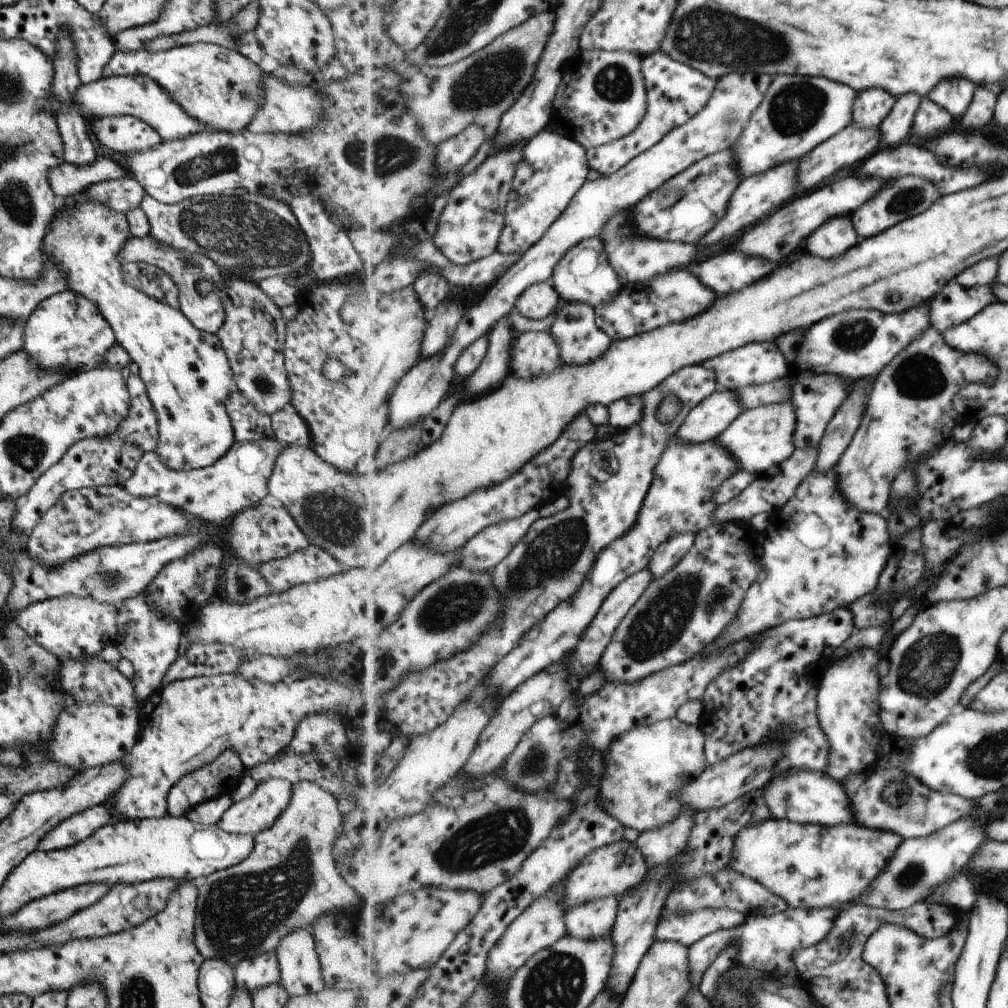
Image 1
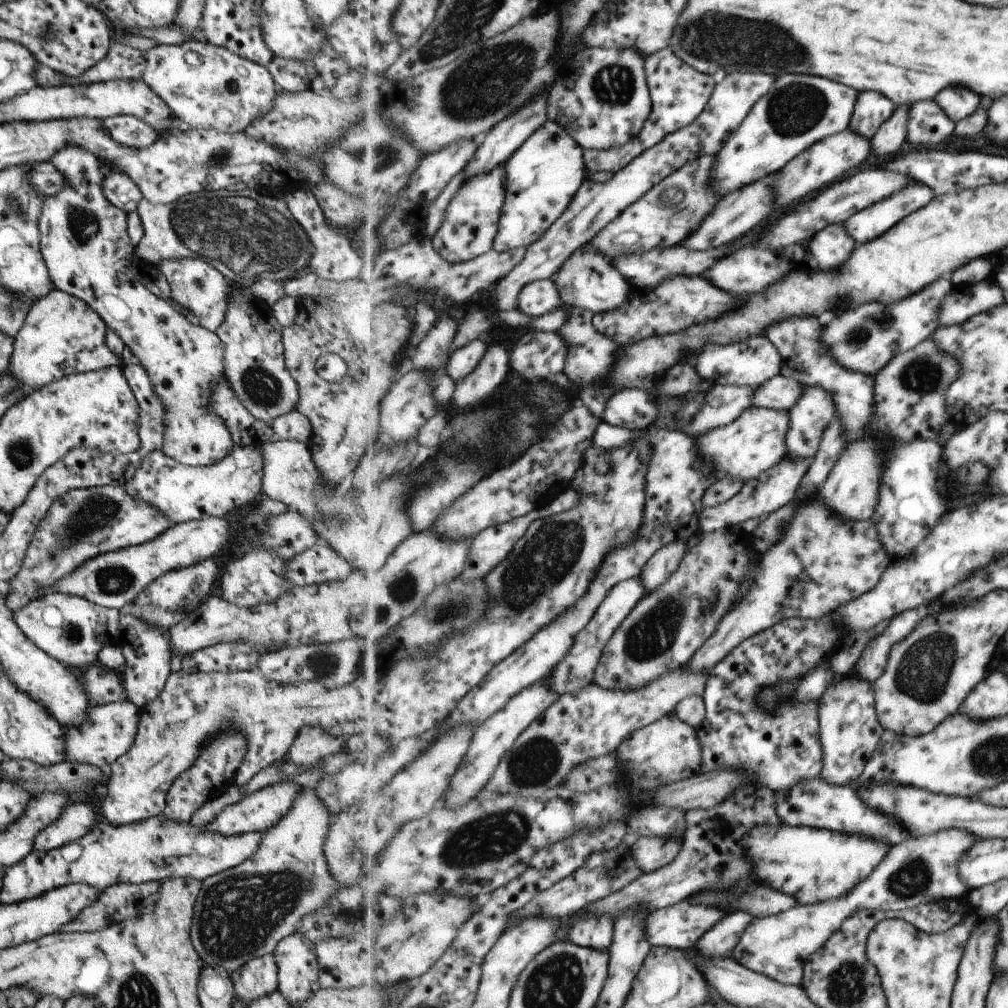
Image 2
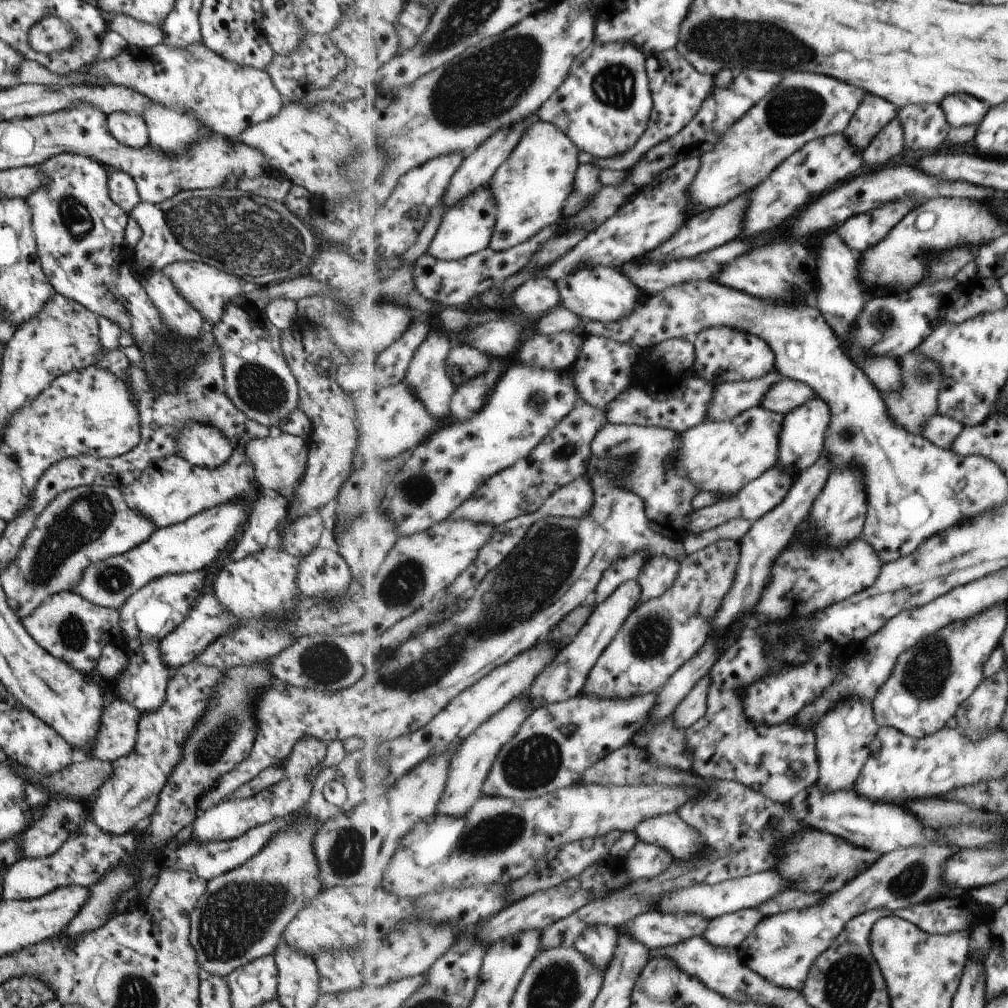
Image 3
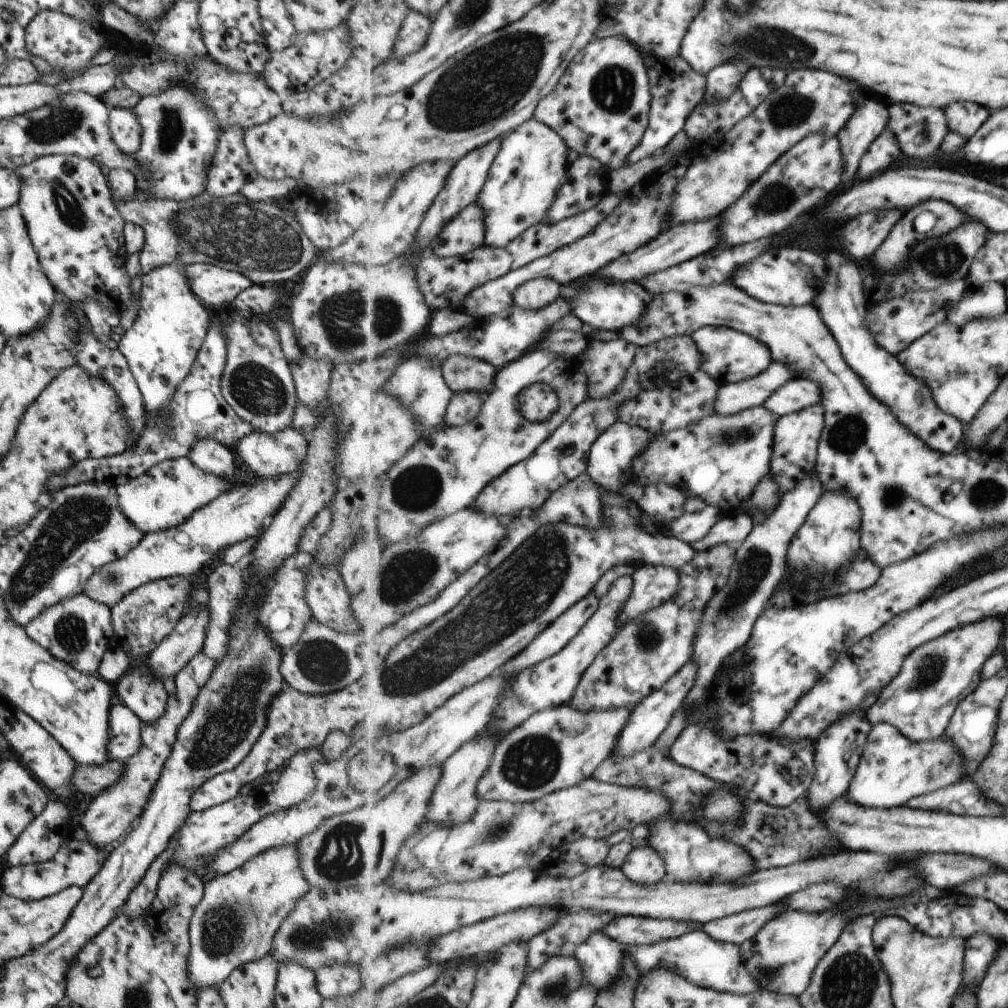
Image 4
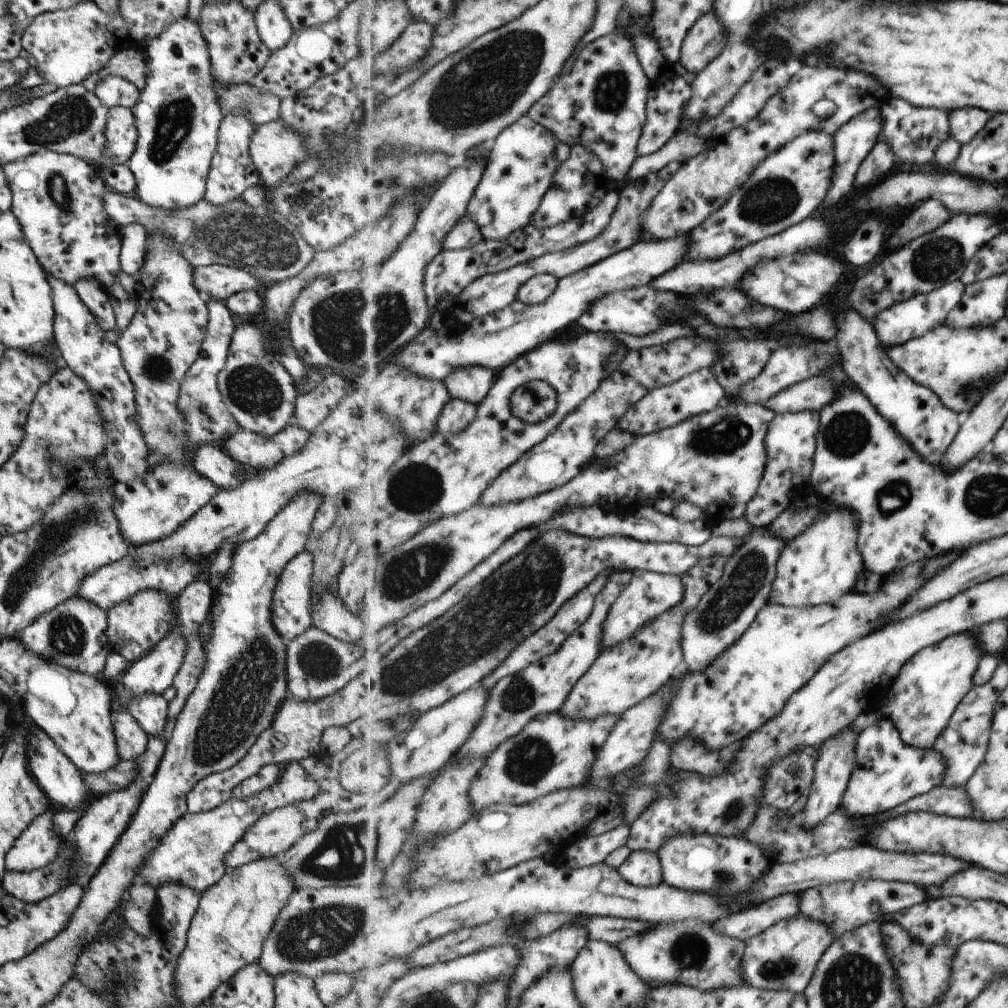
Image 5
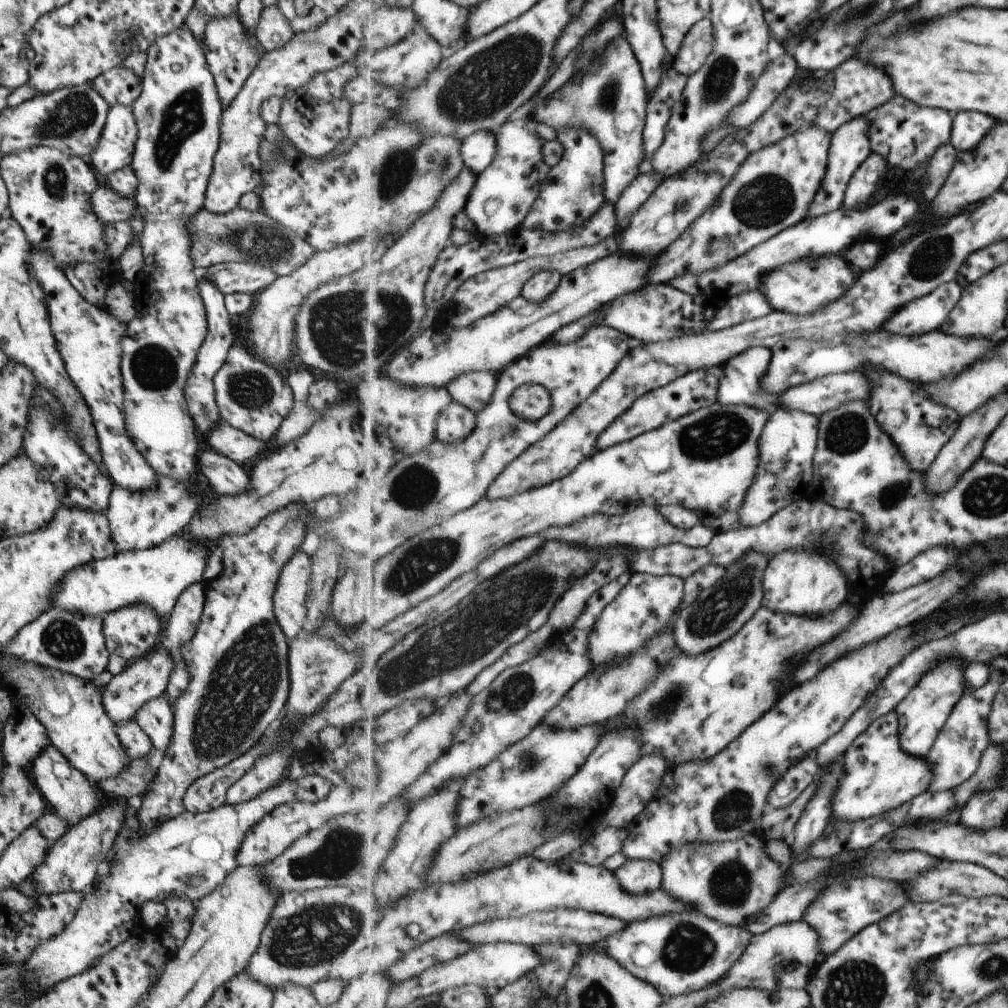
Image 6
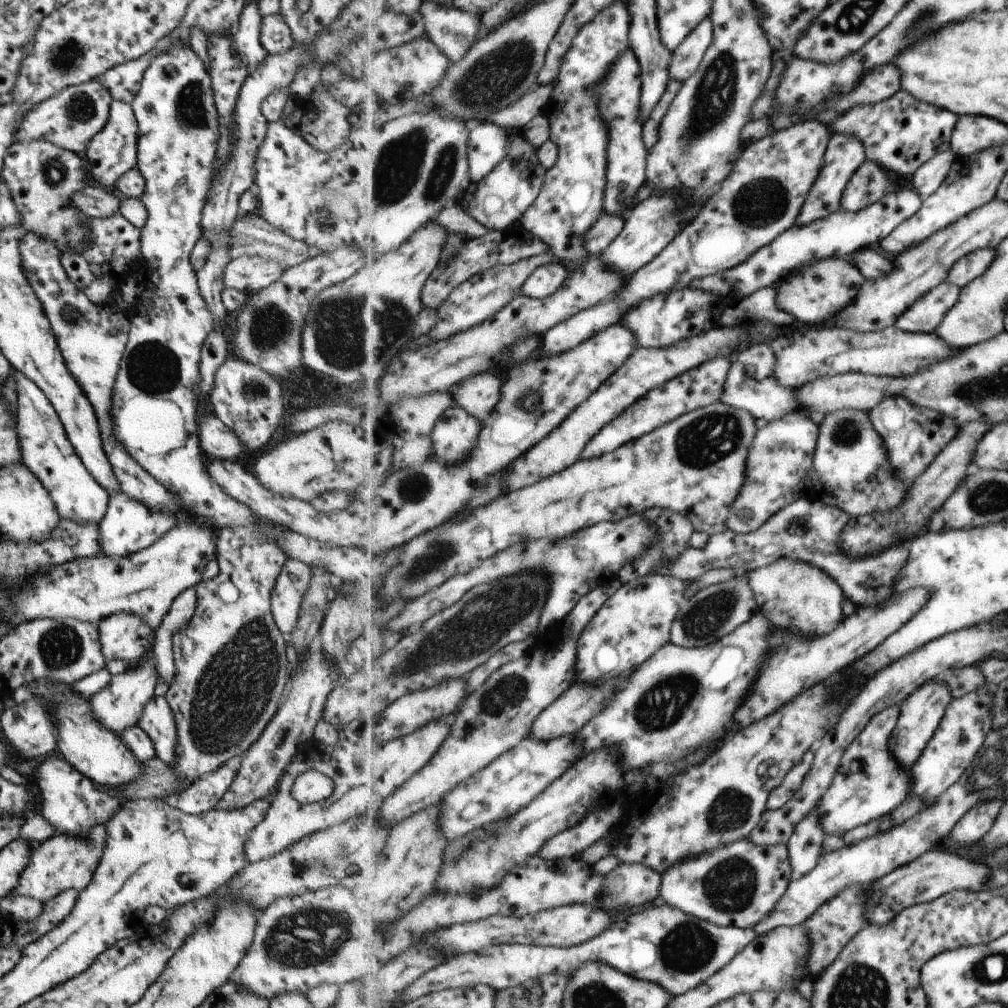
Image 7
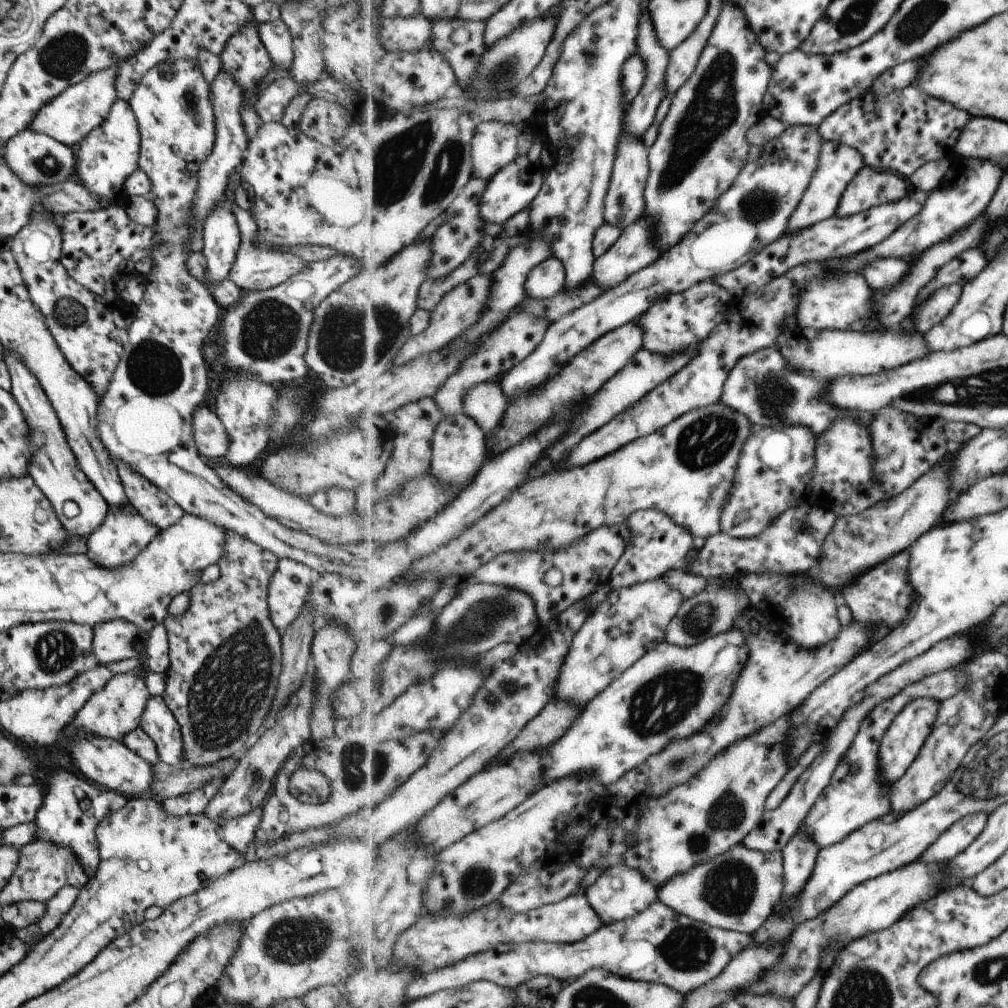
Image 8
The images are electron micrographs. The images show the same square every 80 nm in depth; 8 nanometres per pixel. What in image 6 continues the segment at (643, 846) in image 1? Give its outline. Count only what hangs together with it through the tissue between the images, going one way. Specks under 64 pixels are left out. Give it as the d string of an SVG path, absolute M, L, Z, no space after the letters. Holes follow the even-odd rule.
M629 859L615 870L622 888L632 893L661 889L664 884L663 867L653 859Z

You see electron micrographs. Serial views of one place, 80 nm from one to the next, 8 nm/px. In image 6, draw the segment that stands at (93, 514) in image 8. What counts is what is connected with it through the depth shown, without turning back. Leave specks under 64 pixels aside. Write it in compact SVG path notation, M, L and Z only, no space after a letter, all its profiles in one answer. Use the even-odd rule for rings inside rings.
M32 402L26 415L26 429L22 436L21 446L20 452L25 453L26 457L53 485L61 505L66 507L77 505L93 512L105 510L113 482L99 471L100 468L75 441L66 435L63 428L44 407L37 407Z

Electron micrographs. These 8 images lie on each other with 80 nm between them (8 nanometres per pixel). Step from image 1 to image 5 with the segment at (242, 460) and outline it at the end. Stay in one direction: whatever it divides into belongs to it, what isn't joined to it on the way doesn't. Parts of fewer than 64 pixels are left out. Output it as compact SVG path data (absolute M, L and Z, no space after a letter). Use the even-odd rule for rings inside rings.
M159 463L151 466L144 478L133 479L128 483L115 481L111 487L114 494L112 509L118 529L132 548L174 533L219 490L189 463Z

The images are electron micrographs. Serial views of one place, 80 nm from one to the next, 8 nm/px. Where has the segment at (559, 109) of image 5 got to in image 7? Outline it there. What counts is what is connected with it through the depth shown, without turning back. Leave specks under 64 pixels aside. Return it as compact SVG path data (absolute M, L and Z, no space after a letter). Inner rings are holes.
M629 48L612 66L609 78L601 86L600 110L611 131L611 146L608 148L608 186L604 198L604 210L612 215L629 217L630 206L648 182L648 156L650 150L644 141L644 118L641 112L643 68L635 51Z

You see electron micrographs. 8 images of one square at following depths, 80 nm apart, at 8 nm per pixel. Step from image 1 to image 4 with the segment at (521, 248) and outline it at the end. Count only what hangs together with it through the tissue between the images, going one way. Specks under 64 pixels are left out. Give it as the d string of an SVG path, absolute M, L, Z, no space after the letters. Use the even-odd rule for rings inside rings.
M535 118L524 122L503 140L500 153L492 164L488 181L477 200L486 212L486 244L493 248L505 248L517 237L523 236L533 225L545 222L550 209L556 202L559 190L567 180L568 168L571 166L567 160L569 149L571 149L568 142L552 126Z

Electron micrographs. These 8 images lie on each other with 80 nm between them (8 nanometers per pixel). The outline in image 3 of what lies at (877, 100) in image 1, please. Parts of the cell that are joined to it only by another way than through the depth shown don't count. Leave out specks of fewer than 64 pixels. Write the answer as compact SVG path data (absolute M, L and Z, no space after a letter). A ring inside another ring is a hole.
M869 94L869 98L861 102L860 109L856 111L856 117L852 119L844 135L858 148L858 151L864 152L885 126L895 118L899 118L898 112L899 109L889 100Z

